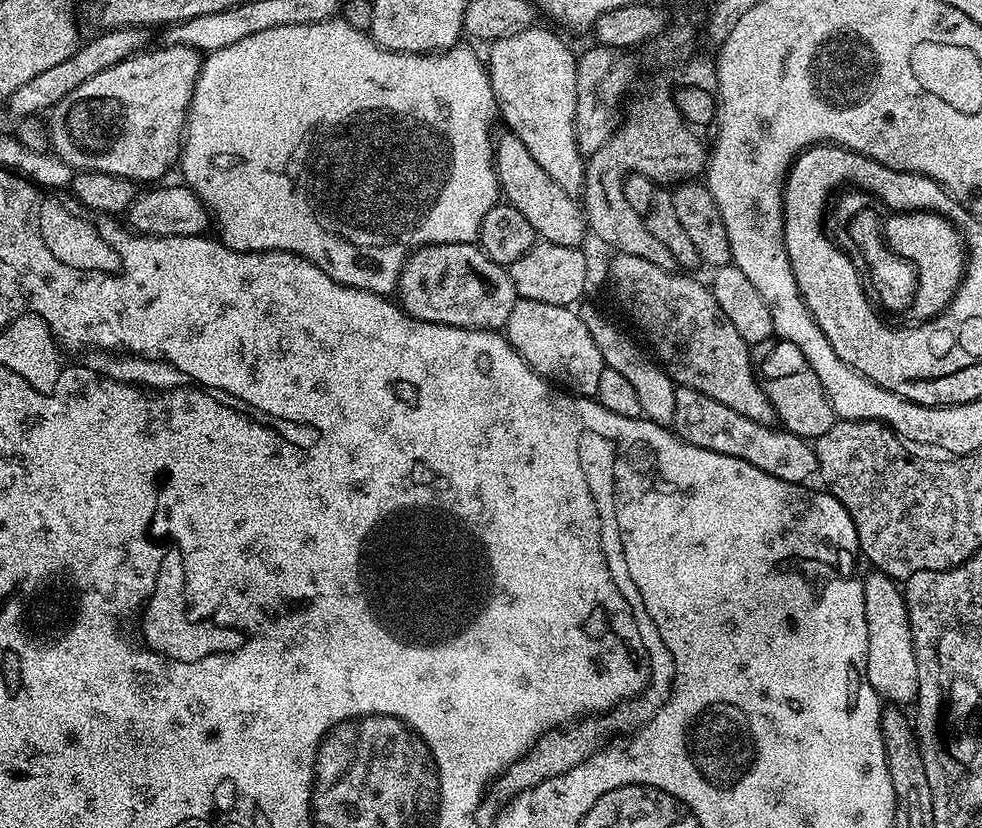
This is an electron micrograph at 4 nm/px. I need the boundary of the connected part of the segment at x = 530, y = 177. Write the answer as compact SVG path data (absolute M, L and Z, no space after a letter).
M507 130L501 132L494 163L496 181L500 184L503 199L511 208L518 210L518 214L522 214L522 218L526 218L530 226L534 226L541 241L571 248L581 247L585 243L586 221L577 197L566 194L566 190L562 190L562 186L558 186L558 182L554 182L554 178L550 178L550 174L546 174L546 170L542 170L542 166L538 166L534 158L530 158L530 150L522 146L515 134Z

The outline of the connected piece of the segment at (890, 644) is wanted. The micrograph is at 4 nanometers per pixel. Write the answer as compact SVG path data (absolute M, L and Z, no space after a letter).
M875 570L869 573L862 580L868 627L868 657L864 672L872 689L880 695L881 701L892 706L908 706L915 701L918 690L918 662L914 654L904 593L901 585L892 577Z

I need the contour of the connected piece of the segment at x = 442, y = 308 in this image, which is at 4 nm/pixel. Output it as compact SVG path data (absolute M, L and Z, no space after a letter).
M475 243L417 248L402 266L396 292L400 307L415 320L489 330L507 325L518 299L507 267L495 264Z

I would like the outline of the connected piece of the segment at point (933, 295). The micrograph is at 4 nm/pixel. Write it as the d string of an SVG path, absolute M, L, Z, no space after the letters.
M892 212L888 219L888 240L912 256L920 264L922 283L923 320L931 320L938 312L943 312L955 296L960 280L964 277L966 245L961 229L948 221L947 215L938 212Z

